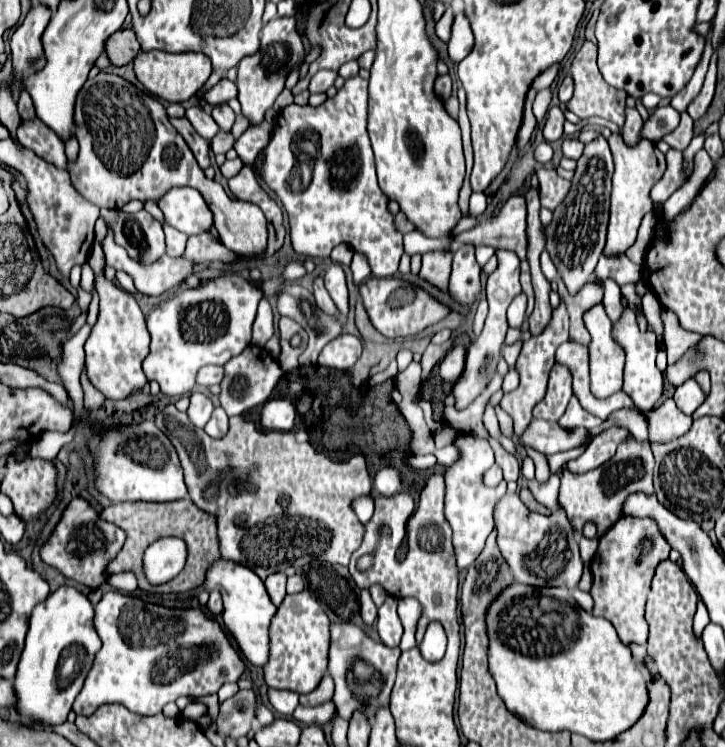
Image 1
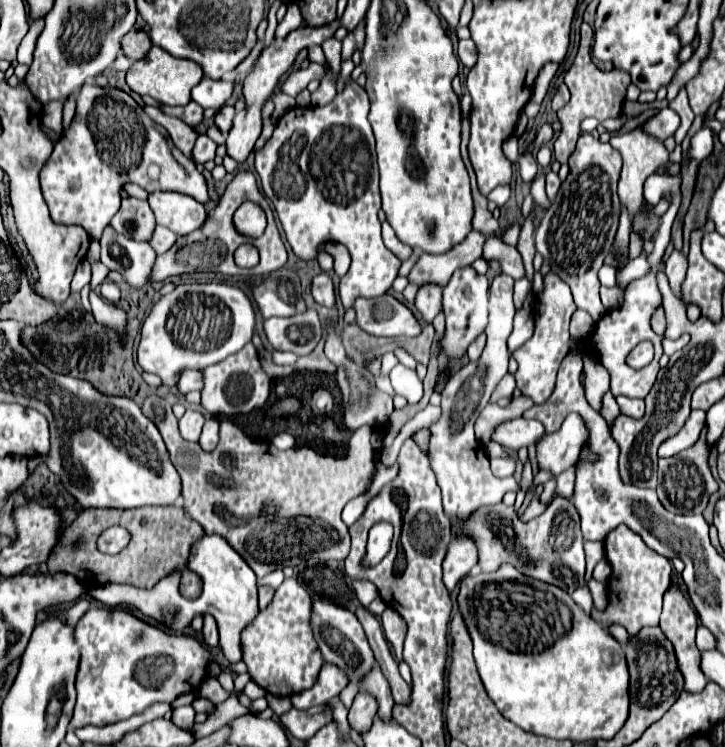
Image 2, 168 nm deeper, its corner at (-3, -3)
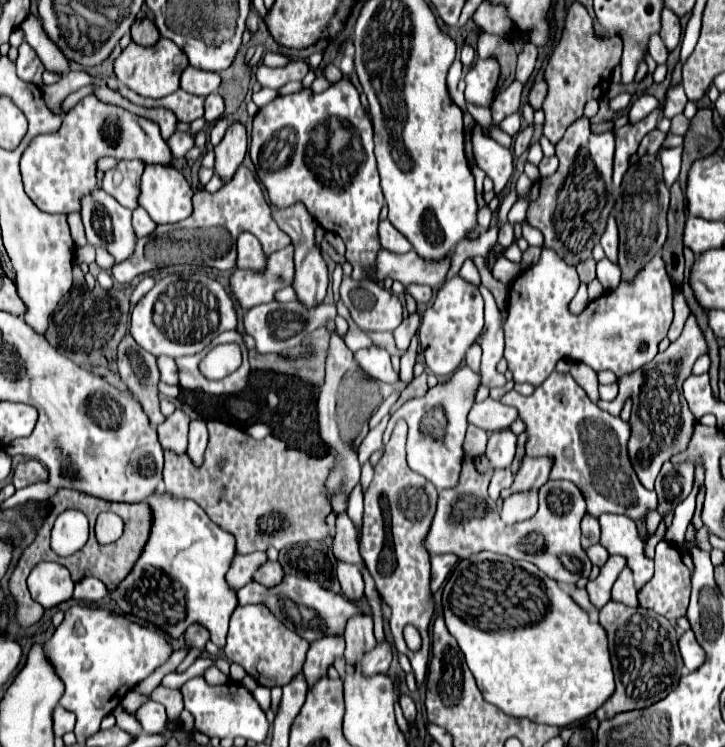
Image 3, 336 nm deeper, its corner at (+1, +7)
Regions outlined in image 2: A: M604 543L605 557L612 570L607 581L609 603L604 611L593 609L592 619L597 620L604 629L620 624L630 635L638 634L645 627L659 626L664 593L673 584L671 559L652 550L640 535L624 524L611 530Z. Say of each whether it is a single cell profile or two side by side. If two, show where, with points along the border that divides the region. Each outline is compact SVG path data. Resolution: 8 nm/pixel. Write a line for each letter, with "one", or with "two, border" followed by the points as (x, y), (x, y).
A: one

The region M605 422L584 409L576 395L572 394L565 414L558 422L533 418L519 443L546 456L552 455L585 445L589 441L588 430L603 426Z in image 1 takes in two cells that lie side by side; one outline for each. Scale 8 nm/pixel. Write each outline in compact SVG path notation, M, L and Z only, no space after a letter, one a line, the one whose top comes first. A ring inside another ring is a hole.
M574 394L570 398L565 414L558 420L558 423L564 430L574 430L576 427L590 430L603 426L605 422L606 420L597 418L596 415L592 415L592 413L584 409Z
M543 419L531 420L525 428L520 444L533 447L544 455L552 455L581 447L589 441L589 431L581 427L574 430L564 430L558 422Z

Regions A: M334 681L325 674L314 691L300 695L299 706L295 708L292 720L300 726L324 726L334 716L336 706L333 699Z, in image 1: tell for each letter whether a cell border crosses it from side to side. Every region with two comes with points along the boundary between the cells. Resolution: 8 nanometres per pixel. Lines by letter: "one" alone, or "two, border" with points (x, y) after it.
A: two, border (332, 700), (327, 700), (314, 706), (299, 704)

